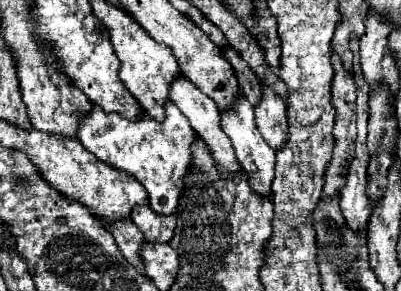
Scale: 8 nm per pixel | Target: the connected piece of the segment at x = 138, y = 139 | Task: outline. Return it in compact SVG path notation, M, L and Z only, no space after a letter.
M168 101L166 103L166 119L158 123L150 119L146 113L138 121L128 121L118 113L104 113L100 107L94 109L80 119L78 129L80 143L102 163L132 175L150 197L150 207L158 215L174 215L180 195L184 191L184 175L192 165L192 143L196 139L196 131L188 123L188 119L178 111L178 107Z

